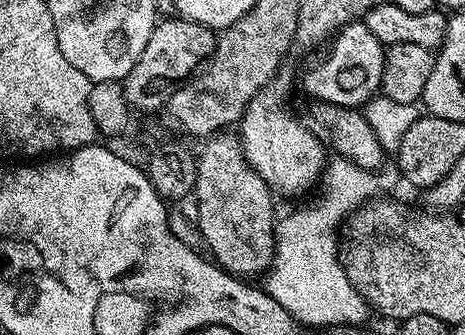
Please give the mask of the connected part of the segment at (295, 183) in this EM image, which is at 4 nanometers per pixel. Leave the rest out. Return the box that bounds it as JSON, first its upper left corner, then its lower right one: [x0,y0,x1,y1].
[240,72,328,195]

